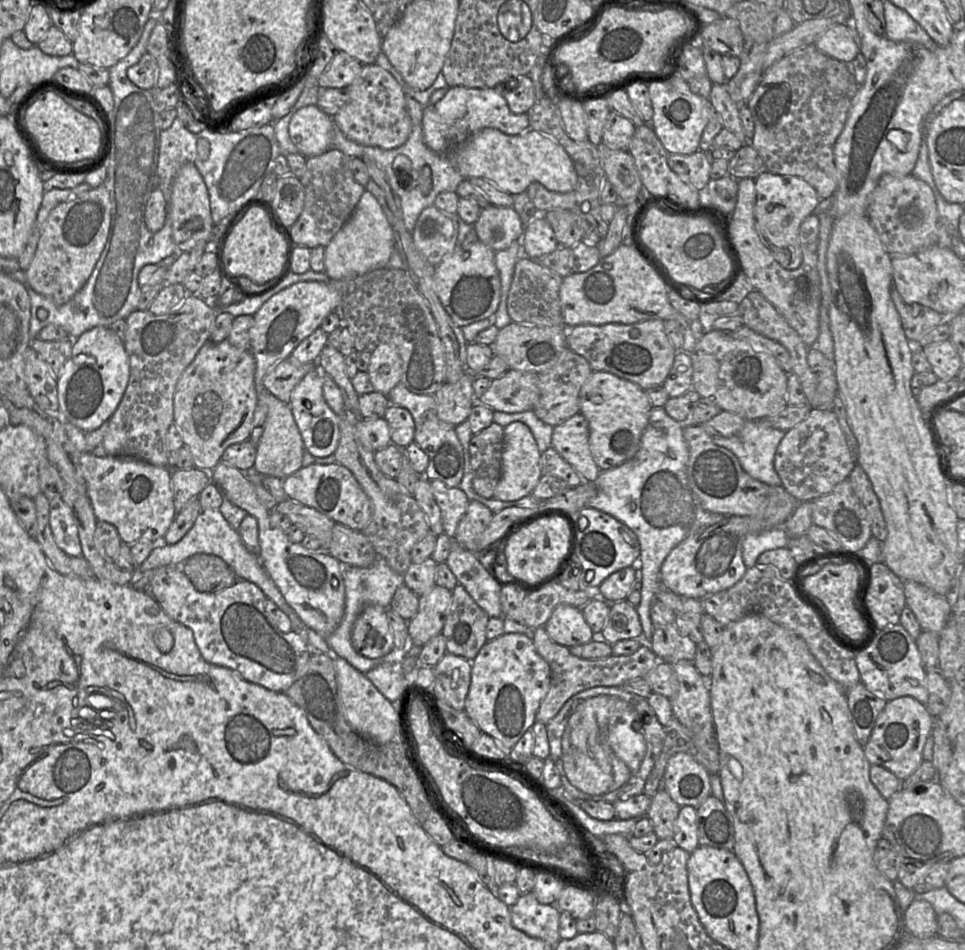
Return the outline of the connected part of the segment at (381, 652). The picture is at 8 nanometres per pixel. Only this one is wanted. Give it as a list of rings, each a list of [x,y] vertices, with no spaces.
[[[366,605],[356,618],[351,632],[354,649],[367,658],[381,658],[394,649],[394,637],[387,609]]]

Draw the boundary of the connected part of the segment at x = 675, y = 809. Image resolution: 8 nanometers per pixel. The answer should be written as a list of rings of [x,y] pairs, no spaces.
[[[660,789],[651,797],[651,804],[646,813],[653,826],[653,833],[659,839],[672,839],[674,823],[680,811],[680,806],[673,801],[669,794]]]

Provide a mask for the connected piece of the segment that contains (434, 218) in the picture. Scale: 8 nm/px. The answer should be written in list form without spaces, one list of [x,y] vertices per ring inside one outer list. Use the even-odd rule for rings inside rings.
[[[435,206],[425,208],[420,213],[411,231],[415,247],[430,263],[437,265],[443,257],[455,251],[458,247],[458,222],[464,221],[457,213],[444,213]]]

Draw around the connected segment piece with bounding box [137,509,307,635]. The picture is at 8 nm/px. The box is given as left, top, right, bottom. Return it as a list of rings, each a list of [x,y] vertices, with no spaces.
[[[202,510],[191,529],[180,541],[175,544],[155,547],[148,558],[138,566],[137,570],[139,570],[140,574],[149,574],[163,566],[180,566],[191,556],[202,553],[222,558],[232,568],[238,579],[246,580],[259,586],[268,599],[271,598],[280,609],[290,616],[292,630],[296,633],[305,634],[305,627],[307,626],[287,604],[280,590],[262,566],[258,556],[247,549],[238,530],[231,527],[219,510]]]

